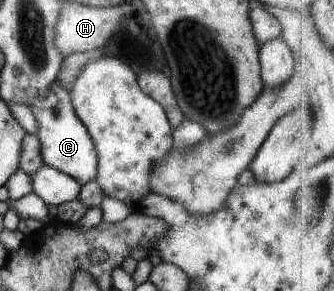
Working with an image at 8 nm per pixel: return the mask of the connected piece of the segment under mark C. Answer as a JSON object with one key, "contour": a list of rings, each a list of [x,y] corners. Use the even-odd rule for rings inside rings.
{"contour":[[[58,77],[52,79],[44,97],[34,97],[28,107],[38,125],[38,131],[34,133],[34,137],[38,139],[38,145],[40,145],[38,149],[40,149],[40,159],[43,165],[70,175],[80,185],[92,181],[96,177],[96,151],[88,131],[76,117],[66,89],[60,85]]]}

